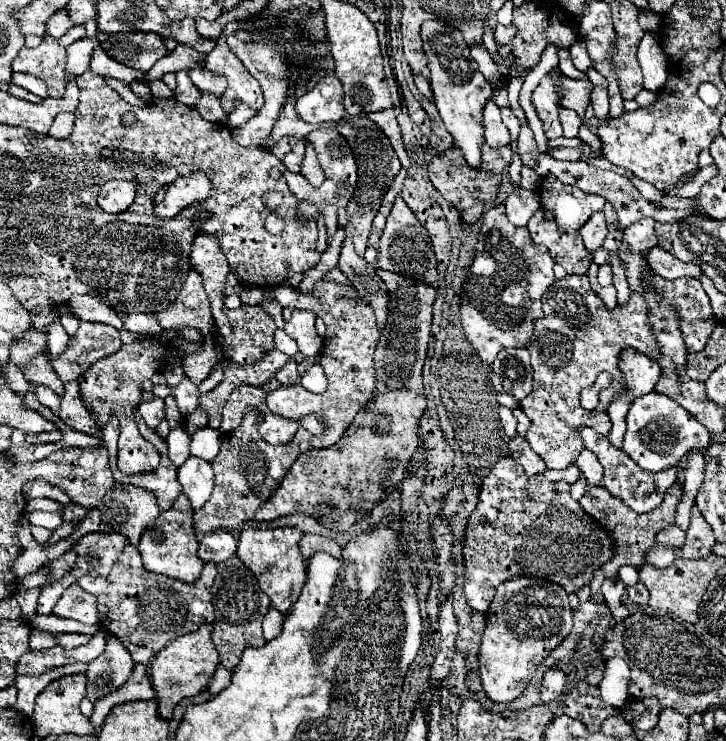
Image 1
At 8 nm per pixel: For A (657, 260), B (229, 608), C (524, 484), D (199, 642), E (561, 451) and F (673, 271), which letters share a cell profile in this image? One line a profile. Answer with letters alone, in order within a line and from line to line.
A F
B
C
D
E

